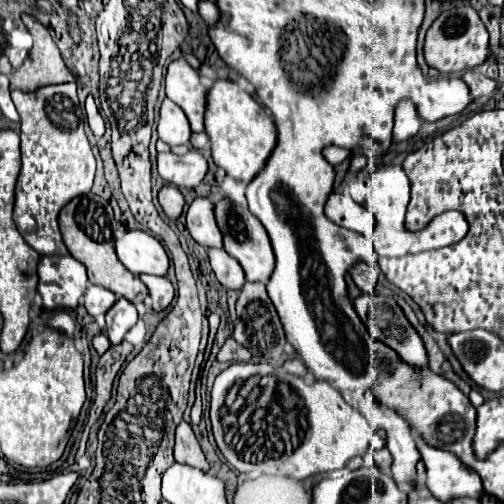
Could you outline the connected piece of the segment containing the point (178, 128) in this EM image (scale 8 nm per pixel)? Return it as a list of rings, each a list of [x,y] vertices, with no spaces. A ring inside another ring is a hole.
[[[168,98],[162,100],[160,106],[160,122],[158,122],[158,136],[170,146],[188,144],[190,140],[190,126],[186,114]]]

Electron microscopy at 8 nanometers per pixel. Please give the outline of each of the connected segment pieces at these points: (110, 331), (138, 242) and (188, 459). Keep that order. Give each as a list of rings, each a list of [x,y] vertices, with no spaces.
[[[118,298],[106,314],[106,336],[110,344],[120,344],[124,334],[138,322],[138,310],[126,298]]]
[[[128,230],[122,238],[115,240],[115,250],[120,258],[120,262],[132,272],[132,274],[156,274],[156,276],[164,276],[168,270],[168,254],[164,250],[164,246],[150,236],[144,230]]]
[[[180,422],[178,428],[176,428],[176,446],[174,446],[174,458],[176,462],[182,462],[182,464],[190,464],[194,468],[200,468],[204,472],[208,472],[210,464],[190,428],[188,422]]]

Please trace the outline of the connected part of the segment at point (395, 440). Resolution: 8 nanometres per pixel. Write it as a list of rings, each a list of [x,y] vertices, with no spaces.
[[[346,392],[344,396],[346,396],[346,400],[348,400],[354,408],[358,408],[358,410],[368,418],[368,422],[378,424],[378,428],[382,428],[382,430],[386,432],[386,440],[388,440],[386,448],[388,448],[390,454],[392,454],[392,468],[390,468],[390,474],[392,474],[392,478],[396,480],[396,484],[398,484],[400,488],[404,488],[404,490],[414,490],[414,488],[418,488],[418,480],[416,480],[416,462],[420,460],[420,452],[416,450],[416,442],[414,442],[412,430],[410,430],[410,426],[406,424],[406,420],[404,420],[402,416],[398,416],[394,410],[390,410],[390,408],[378,404],[376,398],[372,396],[372,392],[366,392],[366,394]]]

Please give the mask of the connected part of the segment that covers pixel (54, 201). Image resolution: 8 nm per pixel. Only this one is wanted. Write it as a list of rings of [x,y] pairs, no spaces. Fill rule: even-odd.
[[[76,82],[44,86],[34,92],[14,90],[12,100],[20,114],[21,139],[21,169],[13,209],[16,225],[40,256],[64,256],[68,248],[58,230],[58,212],[72,198],[90,192],[96,172],[96,160],[84,132],[84,110],[76,96]]]

